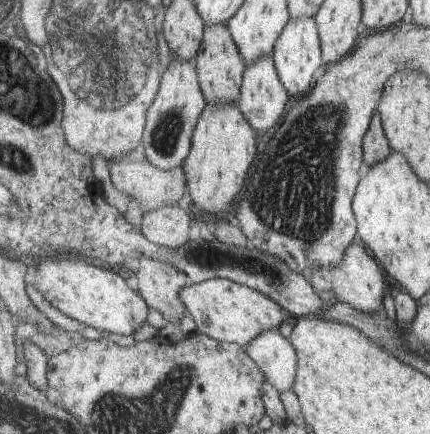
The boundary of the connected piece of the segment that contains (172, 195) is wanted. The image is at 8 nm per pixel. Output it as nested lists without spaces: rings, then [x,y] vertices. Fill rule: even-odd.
[[[142,148],[129,151],[128,155],[117,156],[117,158],[108,162],[107,168],[113,186],[127,194],[127,196],[132,198],[133,202],[139,203],[143,212],[152,211],[165,205],[178,204],[177,202],[183,198],[183,194],[185,194],[185,190],[188,188],[184,167],[165,171],[149,160],[145,150]]]

